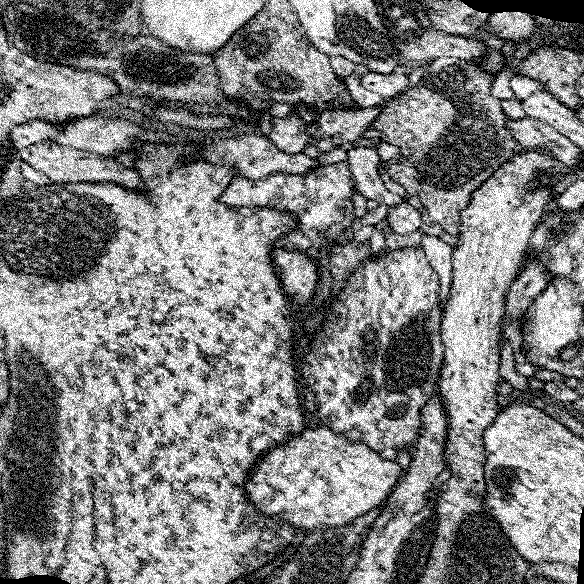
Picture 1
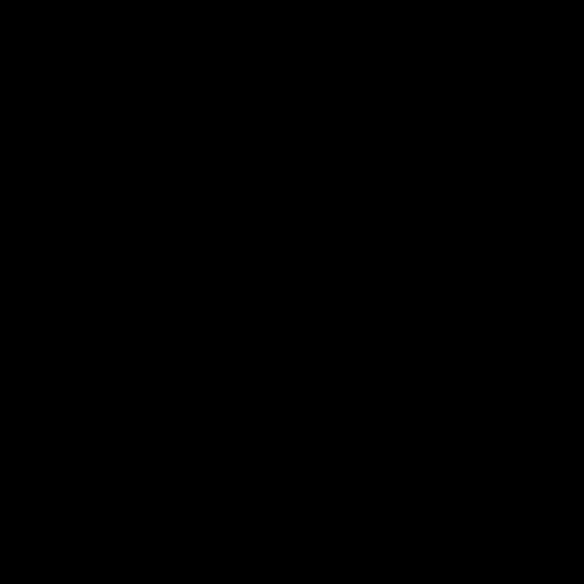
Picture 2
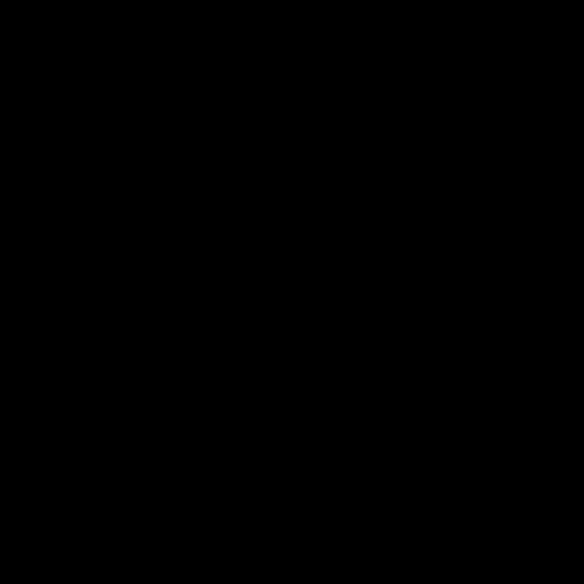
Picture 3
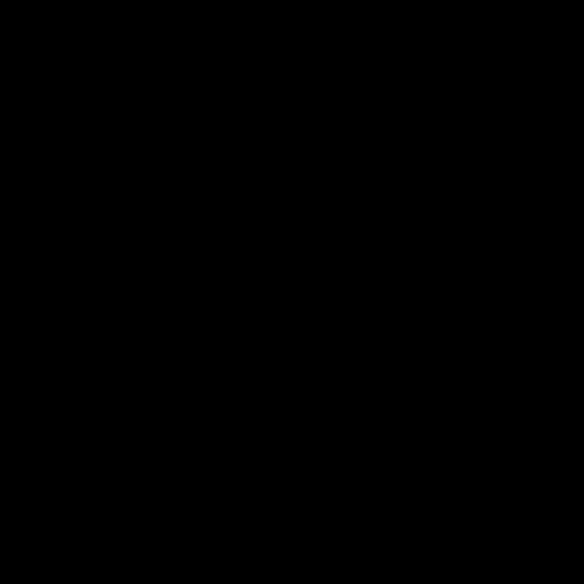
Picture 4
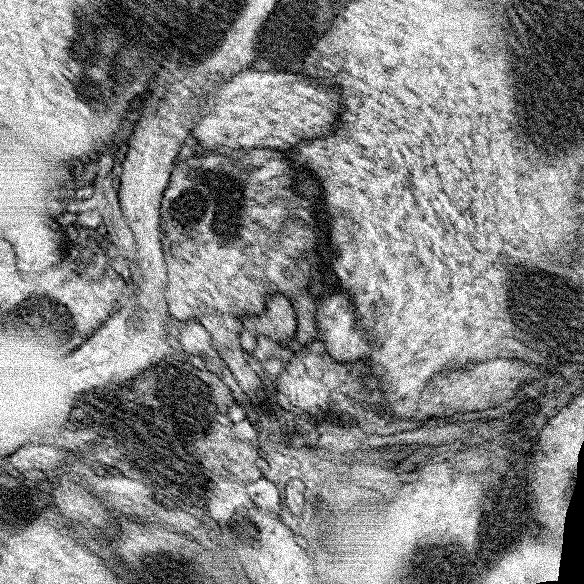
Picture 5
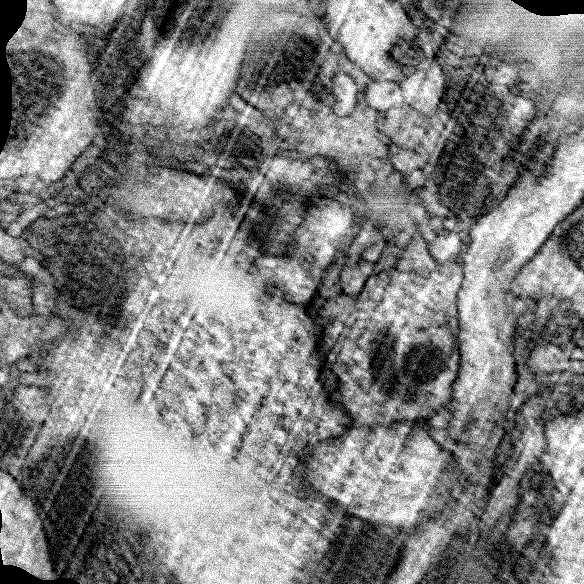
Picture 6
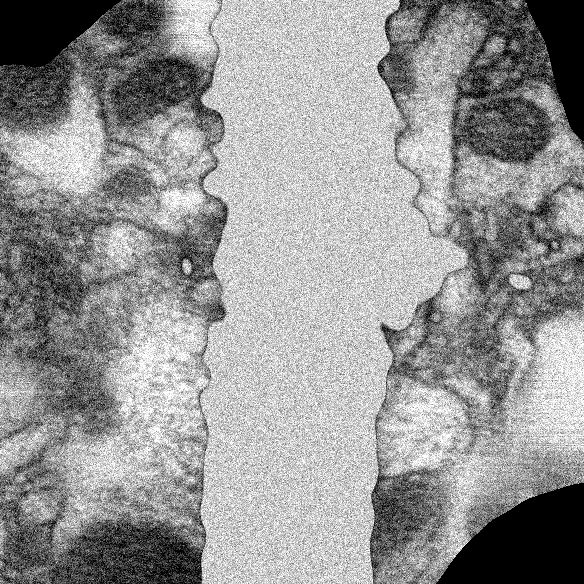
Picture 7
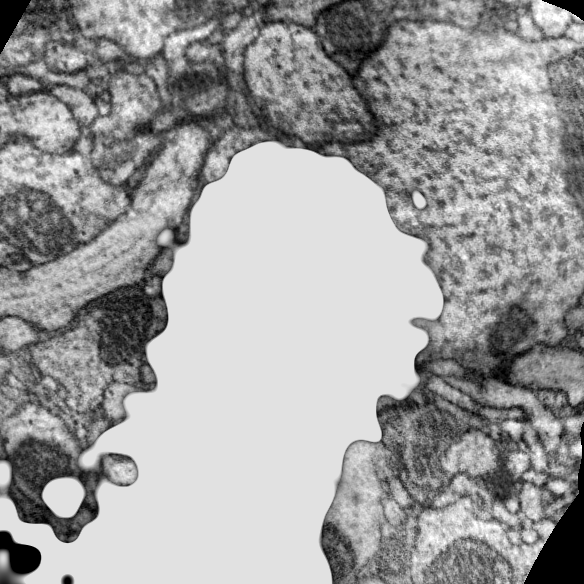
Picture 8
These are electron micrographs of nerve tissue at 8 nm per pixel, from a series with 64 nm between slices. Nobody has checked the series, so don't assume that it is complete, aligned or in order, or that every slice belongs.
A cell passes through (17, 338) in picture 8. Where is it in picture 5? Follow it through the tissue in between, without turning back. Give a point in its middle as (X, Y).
(43, 456)

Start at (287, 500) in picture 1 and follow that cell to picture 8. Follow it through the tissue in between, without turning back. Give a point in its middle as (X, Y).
(300, 87)

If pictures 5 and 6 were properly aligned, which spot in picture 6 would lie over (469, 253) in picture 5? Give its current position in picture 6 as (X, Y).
(162, 329)

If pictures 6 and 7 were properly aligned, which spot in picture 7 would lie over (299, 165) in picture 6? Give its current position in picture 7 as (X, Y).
(193, 186)

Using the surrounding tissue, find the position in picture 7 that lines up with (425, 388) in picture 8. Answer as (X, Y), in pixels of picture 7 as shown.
(101, 312)

